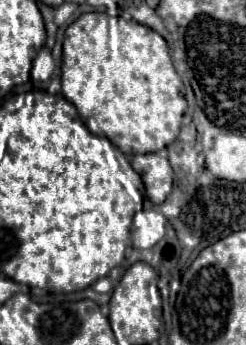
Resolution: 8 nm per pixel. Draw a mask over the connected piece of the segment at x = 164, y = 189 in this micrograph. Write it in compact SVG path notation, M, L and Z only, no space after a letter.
M150 152L150 154L134 154L132 156L134 170L142 176L146 186L146 196L160 204L172 190L172 168L166 156Z

